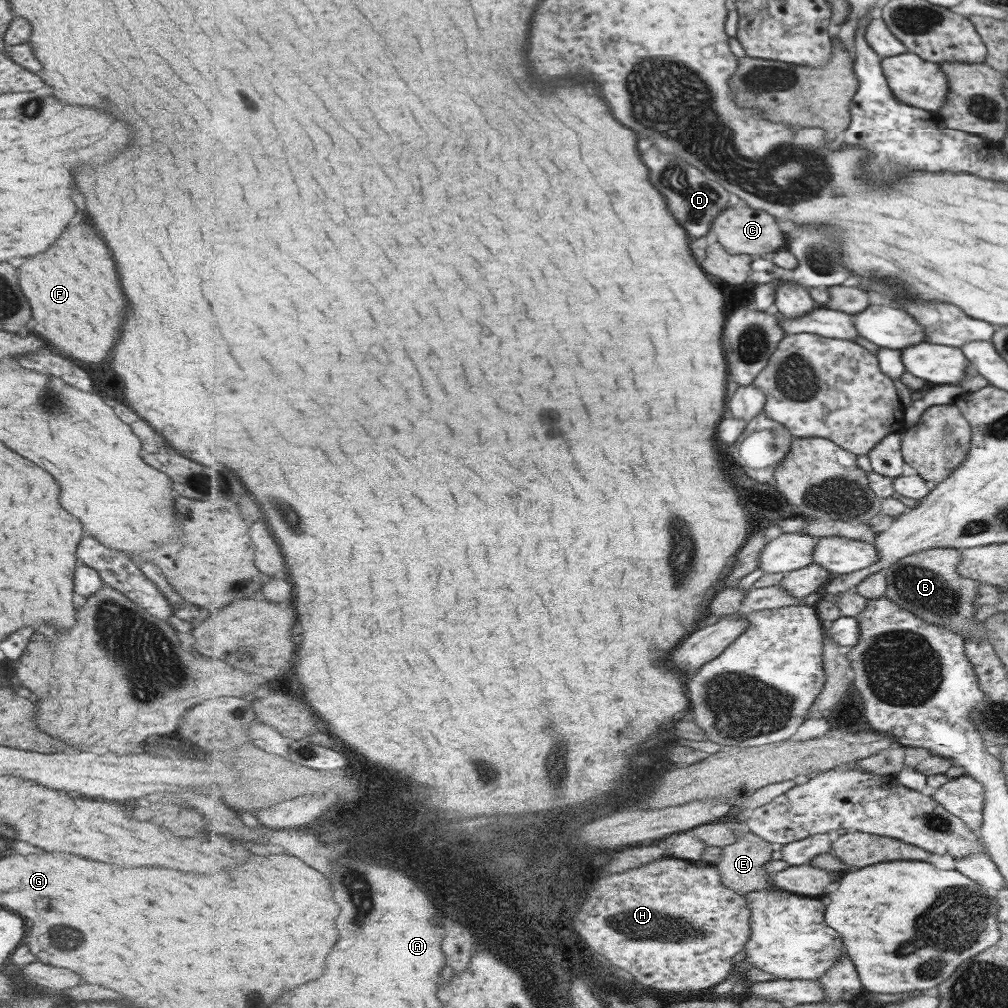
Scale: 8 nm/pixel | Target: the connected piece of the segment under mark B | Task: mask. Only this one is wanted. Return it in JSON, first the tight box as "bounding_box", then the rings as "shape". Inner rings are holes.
{"bounding_box":[883,548,988,642],"shape":[[[932,548],[900,558],[883,570],[886,574],[884,596],[924,621],[960,634],[964,642],[988,642],[984,621],[975,619],[975,596],[980,584],[959,573],[961,556],[959,549]]]}

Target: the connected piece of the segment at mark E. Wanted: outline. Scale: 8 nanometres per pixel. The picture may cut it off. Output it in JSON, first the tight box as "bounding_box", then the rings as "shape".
{"bounding_box":[714,819,780,896],"shape":[[[735,819],[735,821],[739,823],[739,826],[735,828],[737,835],[739,835],[739,840],[734,844],[721,847],[721,850],[723,850],[721,860],[714,864],[714,867],[719,870],[721,878],[723,878],[723,885],[742,896],[765,889],[769,891],[780,890],[774,886],[773,874],[765,869],[765,866],[773,861],[773,852],[777,847],[755,835],[753,831],[746,827],[745,822],[740,822],[738,819]]]}

